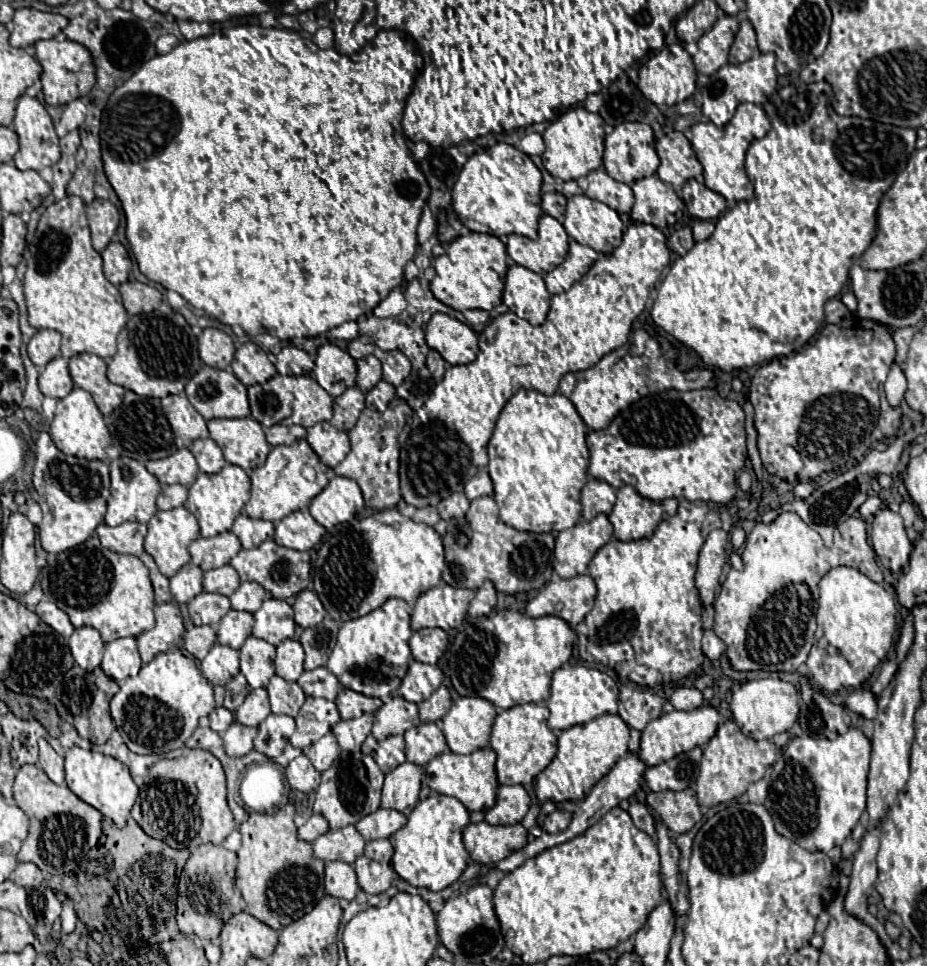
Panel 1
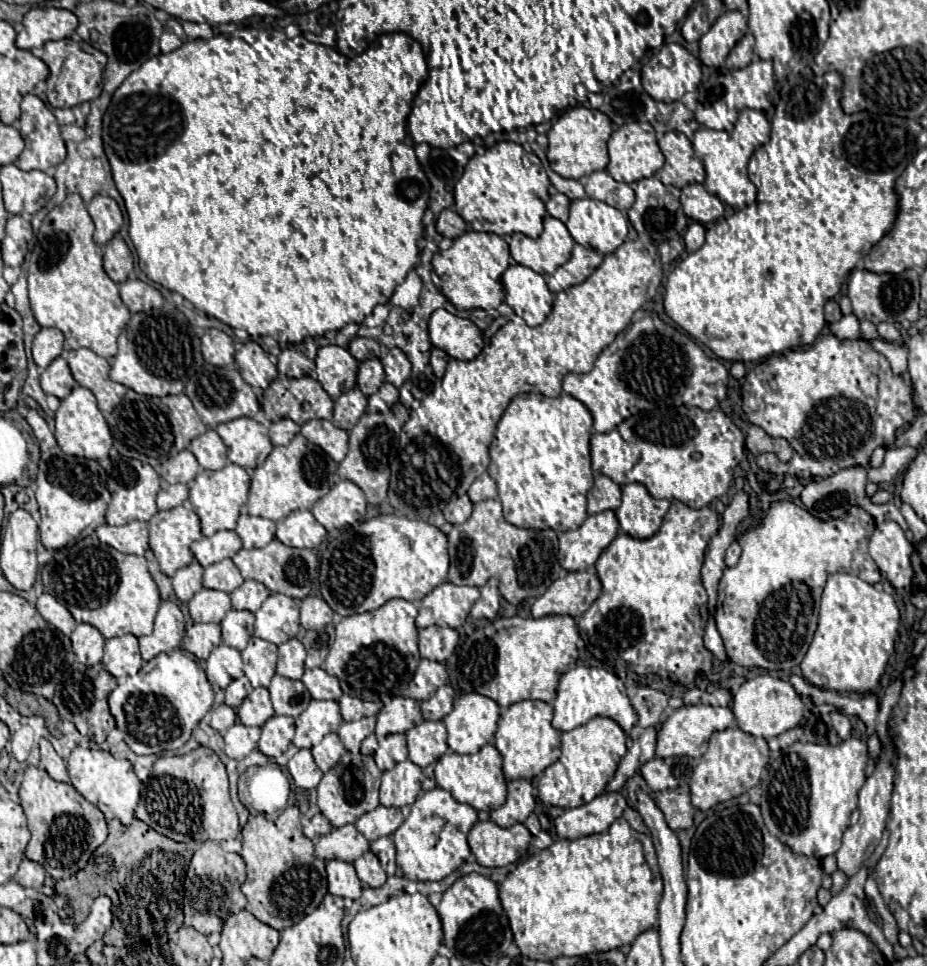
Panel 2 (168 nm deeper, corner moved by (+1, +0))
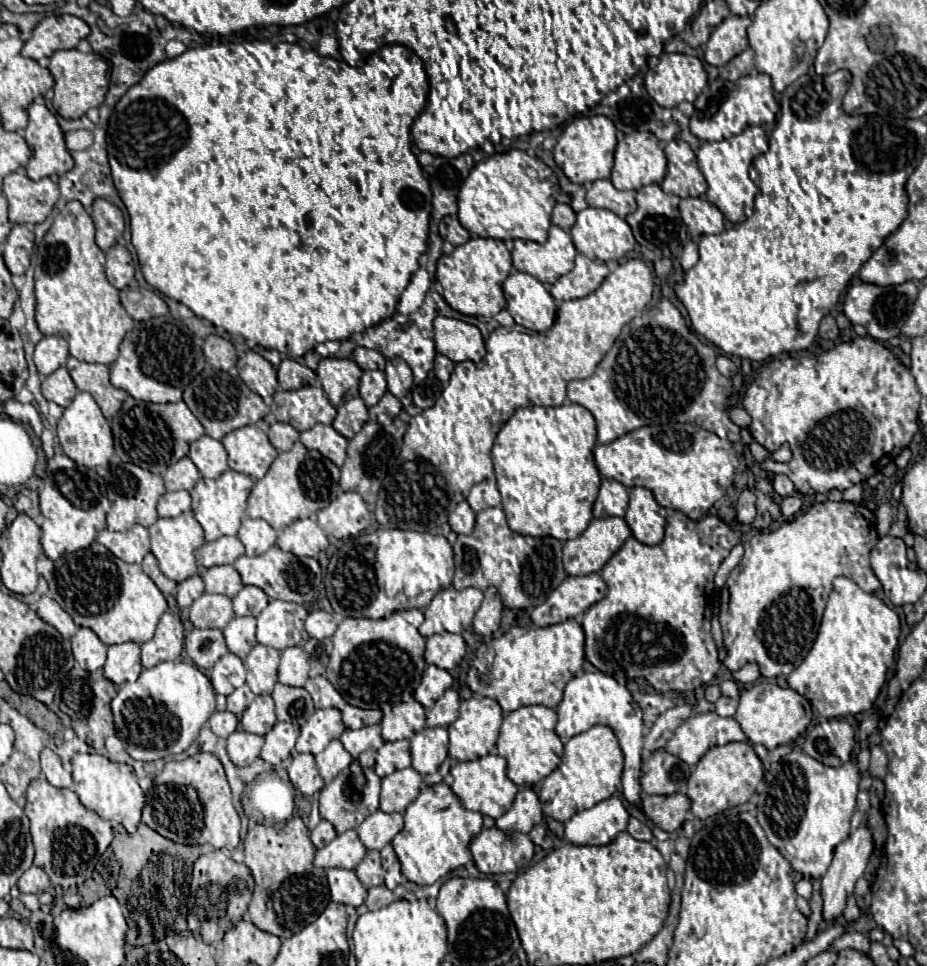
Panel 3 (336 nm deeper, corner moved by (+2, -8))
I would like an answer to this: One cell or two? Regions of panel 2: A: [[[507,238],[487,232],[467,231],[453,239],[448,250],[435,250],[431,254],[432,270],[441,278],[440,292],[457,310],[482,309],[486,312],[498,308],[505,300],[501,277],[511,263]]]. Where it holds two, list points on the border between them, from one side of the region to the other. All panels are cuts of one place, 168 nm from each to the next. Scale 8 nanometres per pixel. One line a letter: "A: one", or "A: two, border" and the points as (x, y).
A: one

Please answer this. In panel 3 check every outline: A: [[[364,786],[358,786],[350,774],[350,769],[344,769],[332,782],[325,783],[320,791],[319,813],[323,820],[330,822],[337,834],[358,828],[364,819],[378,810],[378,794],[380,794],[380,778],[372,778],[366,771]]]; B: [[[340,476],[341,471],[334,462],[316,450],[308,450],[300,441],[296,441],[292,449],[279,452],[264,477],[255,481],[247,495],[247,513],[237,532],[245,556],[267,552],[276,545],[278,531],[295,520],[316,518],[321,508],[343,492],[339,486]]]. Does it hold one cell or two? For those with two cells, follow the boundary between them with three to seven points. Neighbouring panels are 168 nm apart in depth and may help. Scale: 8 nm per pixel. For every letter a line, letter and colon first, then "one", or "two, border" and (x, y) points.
A: one
B: two, border (246, 516), (264, 519), (277, 532)

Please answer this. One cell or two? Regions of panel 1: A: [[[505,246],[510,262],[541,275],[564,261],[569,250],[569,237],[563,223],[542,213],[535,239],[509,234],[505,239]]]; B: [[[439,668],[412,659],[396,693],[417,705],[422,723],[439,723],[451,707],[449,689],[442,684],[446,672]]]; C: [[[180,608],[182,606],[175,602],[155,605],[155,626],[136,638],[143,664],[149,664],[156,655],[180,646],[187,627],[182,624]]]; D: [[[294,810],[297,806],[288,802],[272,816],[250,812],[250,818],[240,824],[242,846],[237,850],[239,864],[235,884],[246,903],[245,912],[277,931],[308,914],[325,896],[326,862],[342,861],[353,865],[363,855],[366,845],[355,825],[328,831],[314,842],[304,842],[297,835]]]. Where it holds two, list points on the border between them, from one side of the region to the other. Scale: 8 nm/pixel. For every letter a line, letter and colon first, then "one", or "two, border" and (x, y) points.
A: one
B: two, border (442, 685), (429, 696), (417, 705)
C: one
D: two, border (311, 843), (313, 854), (325, 862)

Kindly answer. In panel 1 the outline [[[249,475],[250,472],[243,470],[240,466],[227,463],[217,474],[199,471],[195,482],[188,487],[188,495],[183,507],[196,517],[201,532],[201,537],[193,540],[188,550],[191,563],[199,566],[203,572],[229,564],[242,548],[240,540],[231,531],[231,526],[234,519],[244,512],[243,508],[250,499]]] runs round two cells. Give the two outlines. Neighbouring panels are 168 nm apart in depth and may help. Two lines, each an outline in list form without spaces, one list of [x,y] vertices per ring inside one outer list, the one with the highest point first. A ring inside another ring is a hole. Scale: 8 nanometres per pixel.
[[[234,464],[224,465],[217,474],[206,474],[199,471],[190,487],[186,503],[183,505],[190,511],[200,527],[201,537],[212,537],[222,532],[231,531],[234,519],[243,513],[243,508],[250,499],[251,480],[247,472]]]
[[[232,531],[222,532],[212,537],[199,537],[188,547],[191,563],[199,566],[203,572],[229,564],[240,552],[242,546]]]

